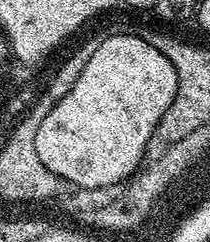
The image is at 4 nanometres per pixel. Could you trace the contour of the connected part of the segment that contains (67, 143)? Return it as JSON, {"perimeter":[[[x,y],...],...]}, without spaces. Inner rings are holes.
{"perimeter":[[[110,35],[107,39],[99,41],[98,48],[93,48],[90,51],[88,61],[84,65],[80,77],[76,77],[72,89],[68,89],[68,93],[56,104],[52,109],[52,113],[48,113],[44,117],[44,121],[40,121],[40,125],[36,129],[36,153],[40,157],[40,161],[44,161],[46,168],[52,173],[56,173],[56,177],[60,177],[67,185],[73,185],[75,188],[103,187],[104,185],[118,183],[122,179],[130,178],[138,170],[139,164],[142,162],[142,154],[145,153],[145,146],[148,145],[152,133],[159,130],[160,124],[166,118],[166,110],[178,98],[176,69],[172,69],[172,61],[168,61],[168,57],[164,57],[164,53],[160,53],[160,49],[156,49],[150,44],[149,38],[143,37],[141,39],[138,35]]]}

